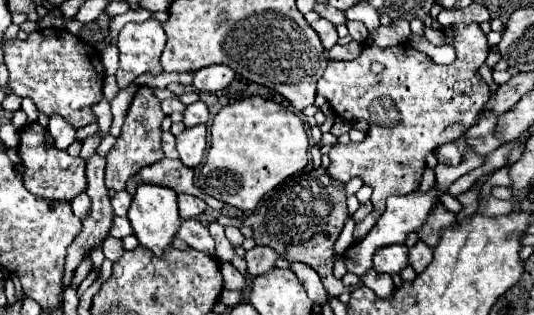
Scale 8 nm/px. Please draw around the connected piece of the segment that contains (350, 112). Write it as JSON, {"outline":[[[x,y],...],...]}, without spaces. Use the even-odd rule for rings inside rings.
{"outline":[[[476,22],[452,24],[450,28],[452,28],[452,32],[448,32],[448,28],[442,30],[444,44],[450,44],[456,50],[456,60],[448,66],[434,64],[426,54],[418,52],[416,48],[412,48],[406,42],[390,46],[390,48],[378,48],[372,44],[364,44],[362,54],[356,60],[328,62],[328,68],[324,70],[324,74],[318,82],[318,94],[328,100],[328,104],[334,108],[337,116],[348,121],[363,119],[370,124],[370,130],[368,130],[364,142],[336,144],[336,146],[332,146],[332,150],[328,154],[330,156],[328,174],[334,180],[348,182],[350,178],[360,176],[364,180],[364,184],[368,184],[372,188],[374,210],[362,222],[356,224],[354,242],[360,242],[372,230],[372,226],[378,222],[388,196],[410,194],[412,190],[416,190],[420,186],[420,178],[426,168],[424,156],[430,150],[436,150],[438,146],[446,144],[446,142],[456,142],[462,134],[466,134],[466,130],[474,124],[474,120],[482,112],[482,106],[490,98],[490,88],[480,78],[480,66],[484,64],[484,60],[488,58],[488,52],[490,52],[486,34],[482,32],[480,24],[476,24]],[[370,62],[380,62],[384,66],[384,70],[378,74],[372,74]]]}

